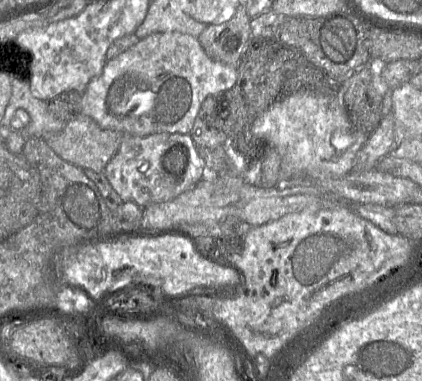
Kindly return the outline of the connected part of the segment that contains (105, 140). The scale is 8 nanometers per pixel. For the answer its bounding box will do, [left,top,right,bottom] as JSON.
[42,114,122,173]

